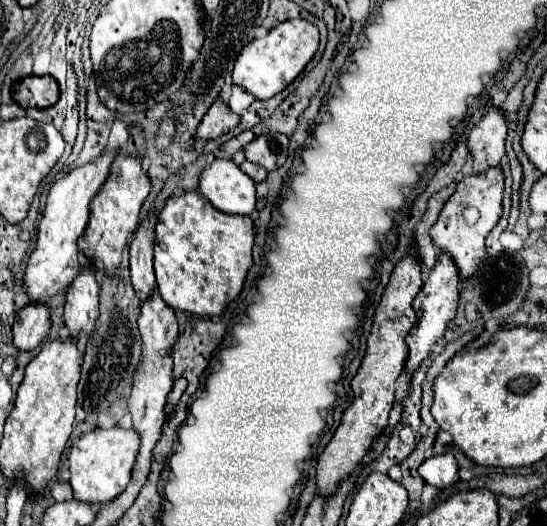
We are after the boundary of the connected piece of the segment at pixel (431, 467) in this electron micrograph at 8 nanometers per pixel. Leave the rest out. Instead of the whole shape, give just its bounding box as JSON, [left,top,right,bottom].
[419,453,459,489]

